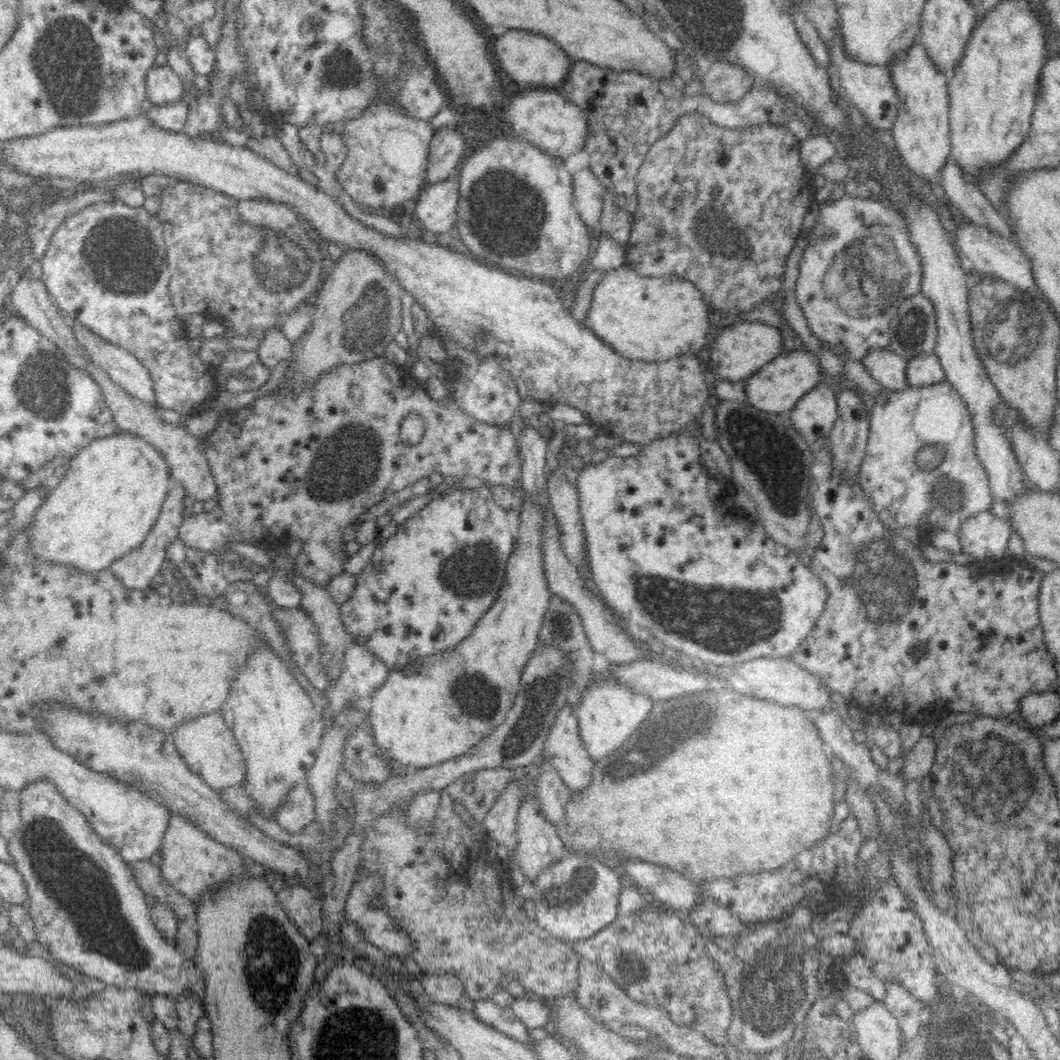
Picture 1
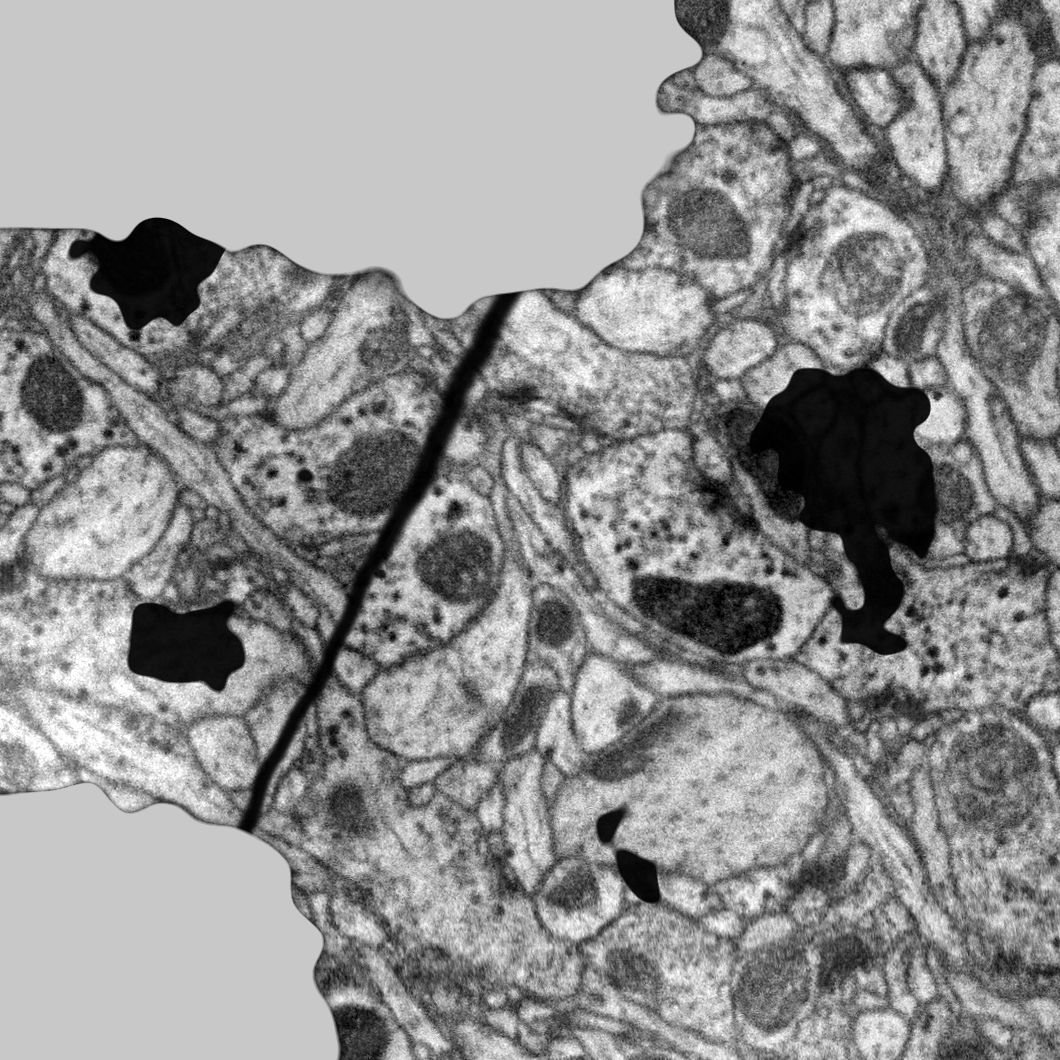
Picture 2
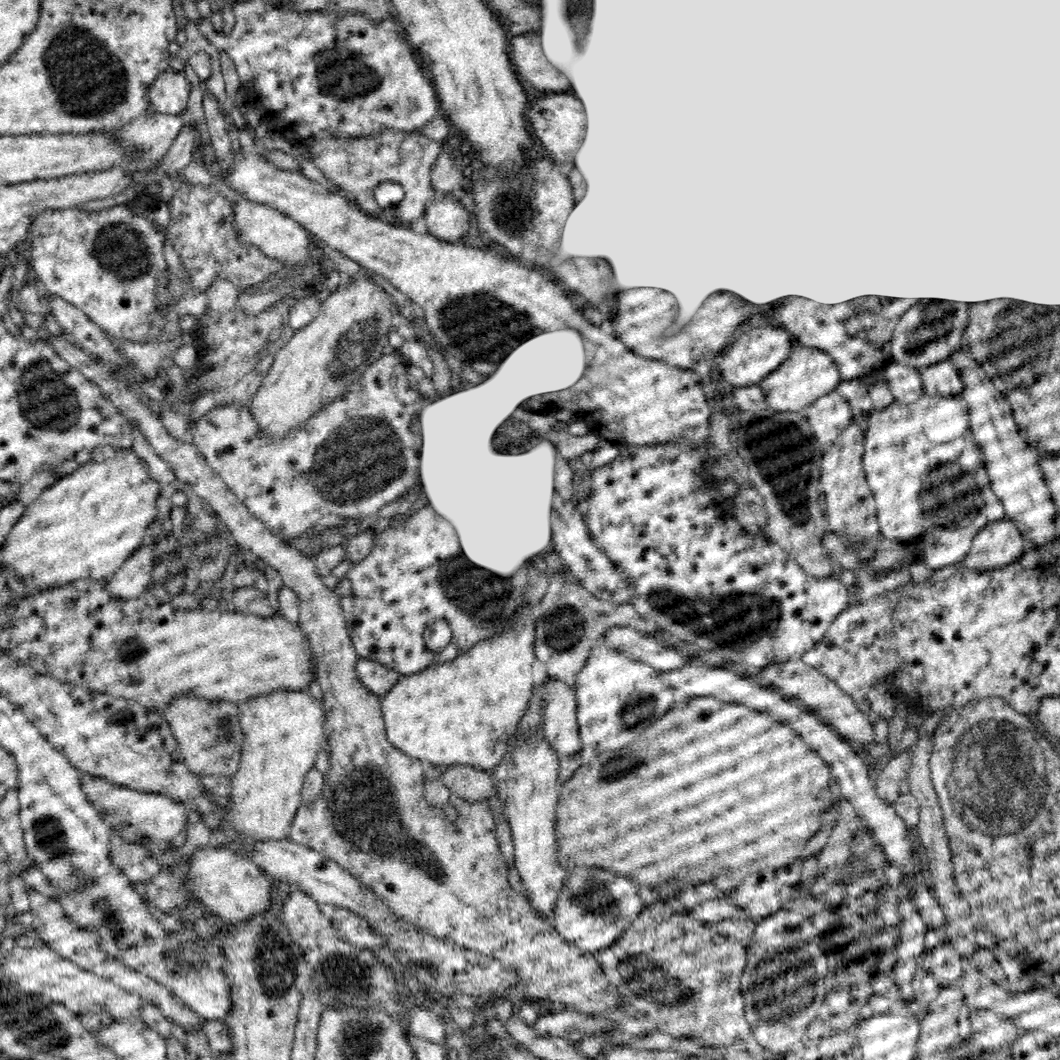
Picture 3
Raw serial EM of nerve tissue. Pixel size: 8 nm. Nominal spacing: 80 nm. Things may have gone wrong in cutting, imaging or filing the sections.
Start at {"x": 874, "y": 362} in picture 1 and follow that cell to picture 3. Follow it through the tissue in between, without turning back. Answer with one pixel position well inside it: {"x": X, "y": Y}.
{"x": 906, "y": 383}

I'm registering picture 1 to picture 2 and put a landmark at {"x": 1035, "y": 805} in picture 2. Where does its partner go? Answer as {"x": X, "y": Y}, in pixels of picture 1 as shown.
{"x": 1037, "y": 806}

